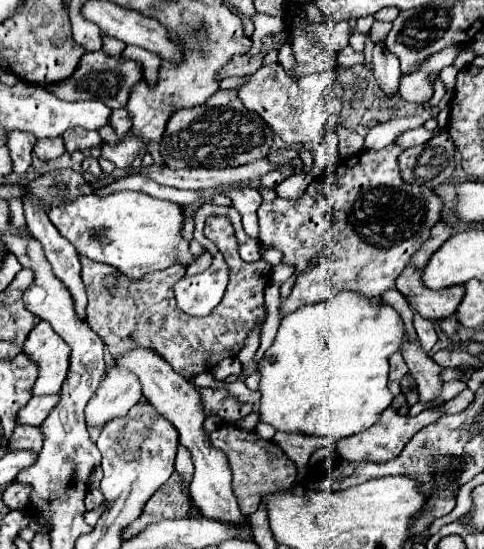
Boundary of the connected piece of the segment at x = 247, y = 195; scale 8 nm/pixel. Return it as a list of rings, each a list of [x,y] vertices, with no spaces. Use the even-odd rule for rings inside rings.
[[[231,186],[223,190],[227,198],[231,198],[233,206],[239,210],[243,216],[243,228],[251,238],[259,236],[259,226],[257,226],[257,208],[261,206],[261,194],[251,188],[251,186]]]

